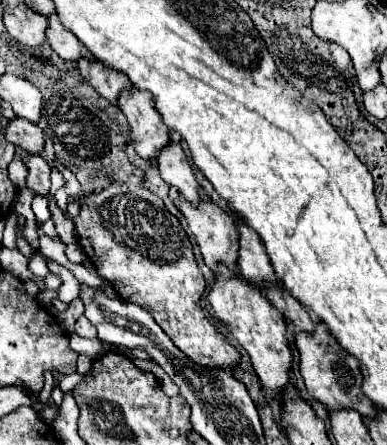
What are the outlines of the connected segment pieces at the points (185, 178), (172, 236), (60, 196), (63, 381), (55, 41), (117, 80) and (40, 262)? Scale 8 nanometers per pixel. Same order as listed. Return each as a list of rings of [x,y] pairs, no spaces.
[[[170,142],[170,146],[162,148],[158,154],[158,168],[166,184],[174,186],[190,204],[198,204],[200,184],[194,178],[188,156],[184,154],[180,142]]]
[[[112,182],[106,190],[90,196],[80,196],[80,214],[74,218],[74,226],[78,232],[78,240],[82,250],[88,254],[96,270],[102,278],[110,280],[112,288],[126,302],[134,302],[148,310],[152,318],[162,326],[162,330],[170,336],[170,340],[192,360],[204,366],[236,366],[240,360],[240,352],[226,340],[220,330],[212,326],[212,322],[204,316],[200,306],[200,296],[204,294],[204,276],[196,266],[192,244],[182,230],[178,218],[166,210],[164,202],[152,194],[144,186]]]
[[[56,160],[56,168],[64,174],[64,178],[66,178],[66,186],[56,194],[56,200],[60,202],[60,200],[64,200],[62,202],[62,206],[66,206],[66,200],[70,198],[70,196],[74,196],[74,194],[78,194],[80,192],[80,184],[78,184],[78,180],[72,176],[72,172],[70,170],[66,170],[58,160]]]
[[[79,373],[62,375],[59,379],[59,387],[62,393],[72,391],[76,384],[82,380],[83,375]]]
[[[58,14],[48,16],[48,28],[46,28],[46,40],[54,48],[54,52],[64,60],[78,60],[82,56],[82,44],[74,34],[70,34],[62,22],[58,20]]]
[[[80,58],[78,60],[78,70],[110,102],[116,102],[116,98],[122,92],[122,88],[130,88],[132,86],[130,80],[126,78],[126,74],[122,74],[120,70],[106,68],[98,60]]]
[[[34,252],[34,254],[32,254],[32,258],[30,258],[30,270],[32,270],[36,276],[42,276],[42,278],[50,274],[48,266],[44,264],[44,256],[42,256],[40,252]]]

